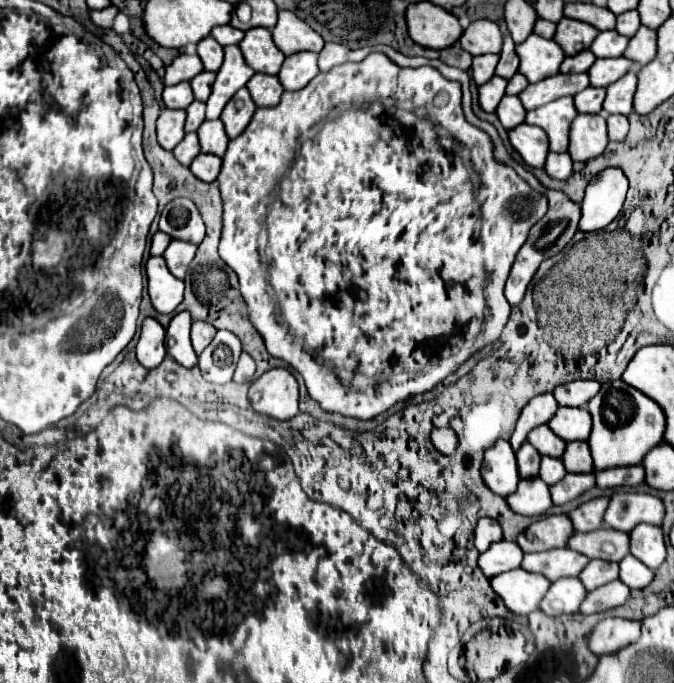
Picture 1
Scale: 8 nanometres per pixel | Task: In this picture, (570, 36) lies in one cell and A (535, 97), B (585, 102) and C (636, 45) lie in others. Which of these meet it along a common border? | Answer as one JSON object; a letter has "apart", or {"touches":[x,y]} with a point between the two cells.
{"A":"apart","B":"apart","C":"apart"}

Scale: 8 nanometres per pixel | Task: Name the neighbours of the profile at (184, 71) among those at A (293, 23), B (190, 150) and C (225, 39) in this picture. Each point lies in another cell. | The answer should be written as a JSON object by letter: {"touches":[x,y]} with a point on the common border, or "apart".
{"A":"apart","B":"apart","C":"apart"}

